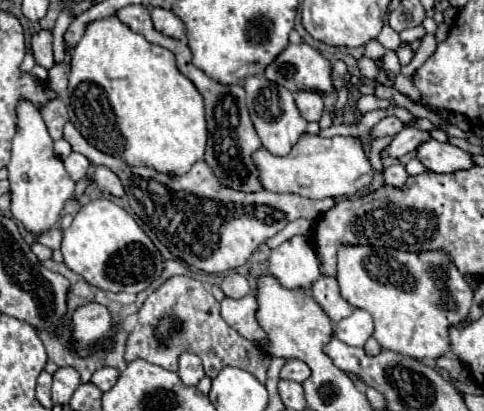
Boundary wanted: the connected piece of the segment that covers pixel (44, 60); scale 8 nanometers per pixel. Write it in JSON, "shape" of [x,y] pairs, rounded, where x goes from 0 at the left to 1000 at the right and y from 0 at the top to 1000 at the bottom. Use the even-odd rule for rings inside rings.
{"shape":[[[81,73],[81,78],[64,92],[64,117],[68,117],[72,146],[76,146],[76,156],[85,156],[85,161],[93,161],[93,165],[105,165],[105,161],[114,156],[105,102],[110,102],[110,88],[105,88],[101,73]]]}

